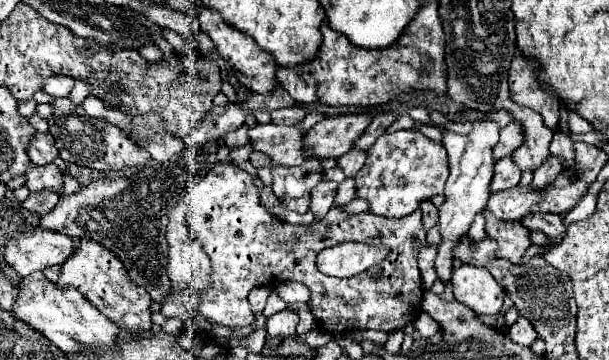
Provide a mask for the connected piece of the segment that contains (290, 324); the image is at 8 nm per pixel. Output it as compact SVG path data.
M292 309L278 311L278 313L274 313L274 315L270 315L270 317L266 319L268 337L294 335L296 325L298 325L298 315L296 315L296 311L292 311Z

